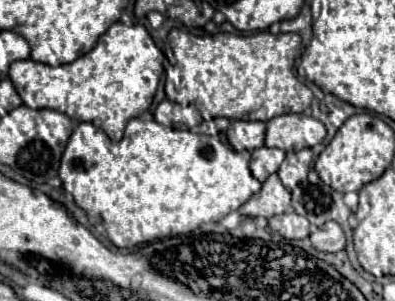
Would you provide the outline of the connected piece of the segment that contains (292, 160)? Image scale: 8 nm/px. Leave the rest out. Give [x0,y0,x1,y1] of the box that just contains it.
[278,150,312,188]

